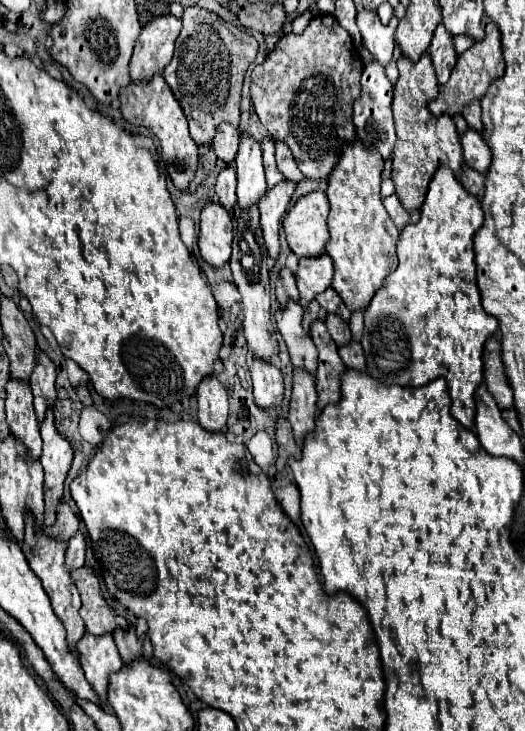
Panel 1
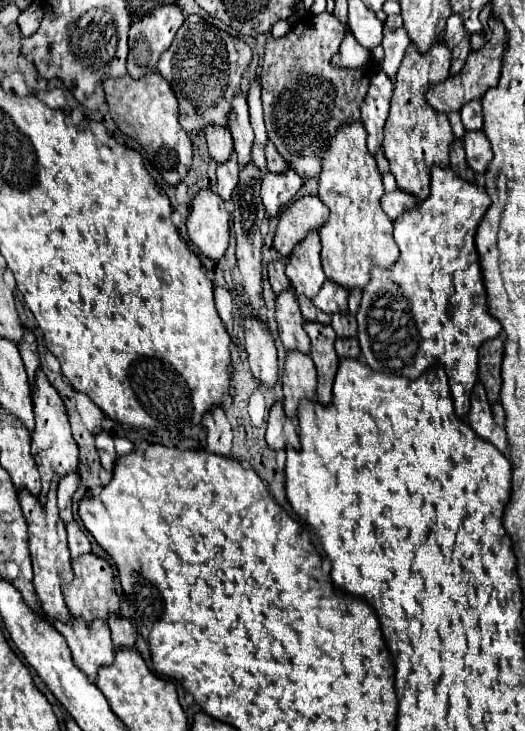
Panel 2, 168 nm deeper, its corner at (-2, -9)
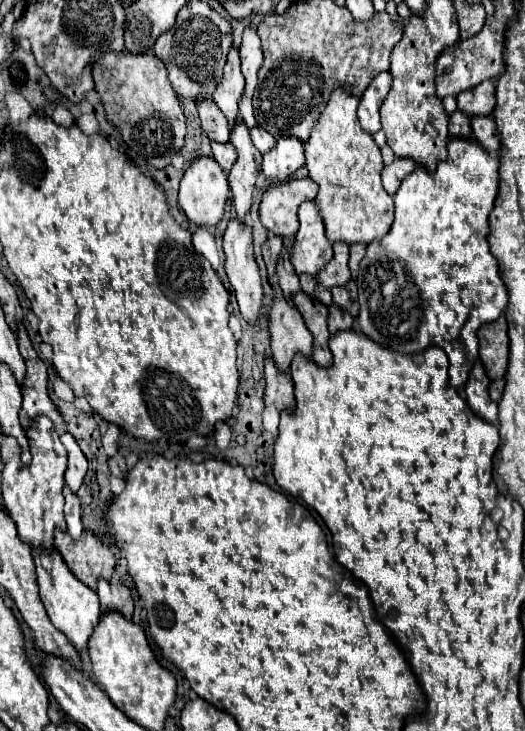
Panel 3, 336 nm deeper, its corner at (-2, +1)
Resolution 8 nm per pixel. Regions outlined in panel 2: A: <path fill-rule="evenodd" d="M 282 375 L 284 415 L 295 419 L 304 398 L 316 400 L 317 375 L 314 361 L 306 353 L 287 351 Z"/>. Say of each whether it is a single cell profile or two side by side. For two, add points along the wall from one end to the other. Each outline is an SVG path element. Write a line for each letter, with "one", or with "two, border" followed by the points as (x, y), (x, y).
A: one

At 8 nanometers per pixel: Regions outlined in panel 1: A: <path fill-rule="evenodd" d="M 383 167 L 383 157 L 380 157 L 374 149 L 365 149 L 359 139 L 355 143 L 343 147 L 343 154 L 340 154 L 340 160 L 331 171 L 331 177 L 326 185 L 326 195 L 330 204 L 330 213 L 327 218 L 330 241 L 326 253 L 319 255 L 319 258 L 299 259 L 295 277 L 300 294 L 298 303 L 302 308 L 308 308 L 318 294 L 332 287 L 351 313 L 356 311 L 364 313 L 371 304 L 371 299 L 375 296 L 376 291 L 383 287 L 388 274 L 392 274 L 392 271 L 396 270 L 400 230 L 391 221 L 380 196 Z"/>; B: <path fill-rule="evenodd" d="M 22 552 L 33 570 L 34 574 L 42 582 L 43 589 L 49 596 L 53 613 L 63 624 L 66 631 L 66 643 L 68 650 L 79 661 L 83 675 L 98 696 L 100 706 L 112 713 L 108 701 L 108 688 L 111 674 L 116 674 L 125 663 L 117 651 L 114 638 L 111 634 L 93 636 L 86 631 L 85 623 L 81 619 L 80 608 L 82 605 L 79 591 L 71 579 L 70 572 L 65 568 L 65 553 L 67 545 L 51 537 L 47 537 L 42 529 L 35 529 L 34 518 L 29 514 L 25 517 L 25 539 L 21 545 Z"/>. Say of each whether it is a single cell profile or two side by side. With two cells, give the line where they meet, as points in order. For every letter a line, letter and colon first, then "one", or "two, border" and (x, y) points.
A: two, border (325, 253), (330, 257), (333, 264), (332, 286)
B: two, border (86, 631), (77, 643), (79, 661)

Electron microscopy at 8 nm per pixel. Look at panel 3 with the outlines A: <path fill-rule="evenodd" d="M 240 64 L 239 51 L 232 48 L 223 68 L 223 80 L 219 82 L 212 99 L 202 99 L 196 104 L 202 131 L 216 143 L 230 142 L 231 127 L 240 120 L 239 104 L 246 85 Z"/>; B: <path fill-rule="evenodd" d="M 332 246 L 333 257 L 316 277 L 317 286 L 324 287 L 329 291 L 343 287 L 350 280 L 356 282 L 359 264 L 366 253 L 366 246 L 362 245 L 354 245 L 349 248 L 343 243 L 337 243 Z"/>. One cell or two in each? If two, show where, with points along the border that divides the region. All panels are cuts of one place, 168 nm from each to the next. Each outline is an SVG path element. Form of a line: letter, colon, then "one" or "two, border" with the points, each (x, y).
A: two, border (212, 99), (222, 113), (231, 126)
B: two, border (350, 248), (347, 266), (352, 279)

